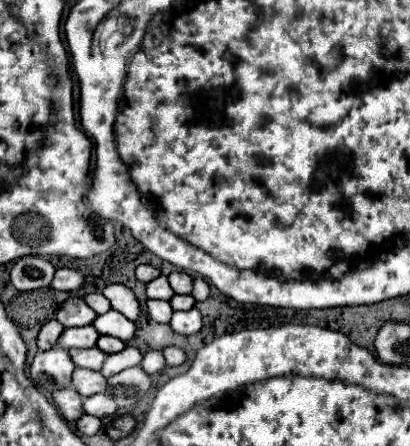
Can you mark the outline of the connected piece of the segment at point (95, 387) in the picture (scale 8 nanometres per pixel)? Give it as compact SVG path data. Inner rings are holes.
M74 369L72 385L74 385L74 389L82 397L90 397L90 395L96 395L96 393L104 393L106 387L108 387L106 379L100 373L92 371L92 369Z

